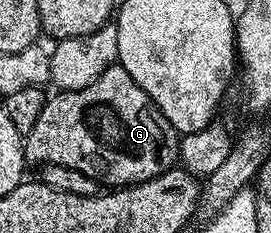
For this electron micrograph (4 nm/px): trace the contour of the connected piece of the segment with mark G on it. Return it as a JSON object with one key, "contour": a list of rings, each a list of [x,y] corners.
{"contour":[[[114,64],[103,72],[87,88],[57,92],[46,101],[43,112],[39,112],[39,120],[35,120],[35,128],[24,135],[25,161],[33,164],[50,166],[66,166],[75,168],[87,176],[97,179],[98,183],[109,188],[132,186],[134,182],[146,182],[159,176],[165,170],[174,169],[179,158],[179,135],[177,130],[159,112],[155,100],[127,76],[120,64]]]}

